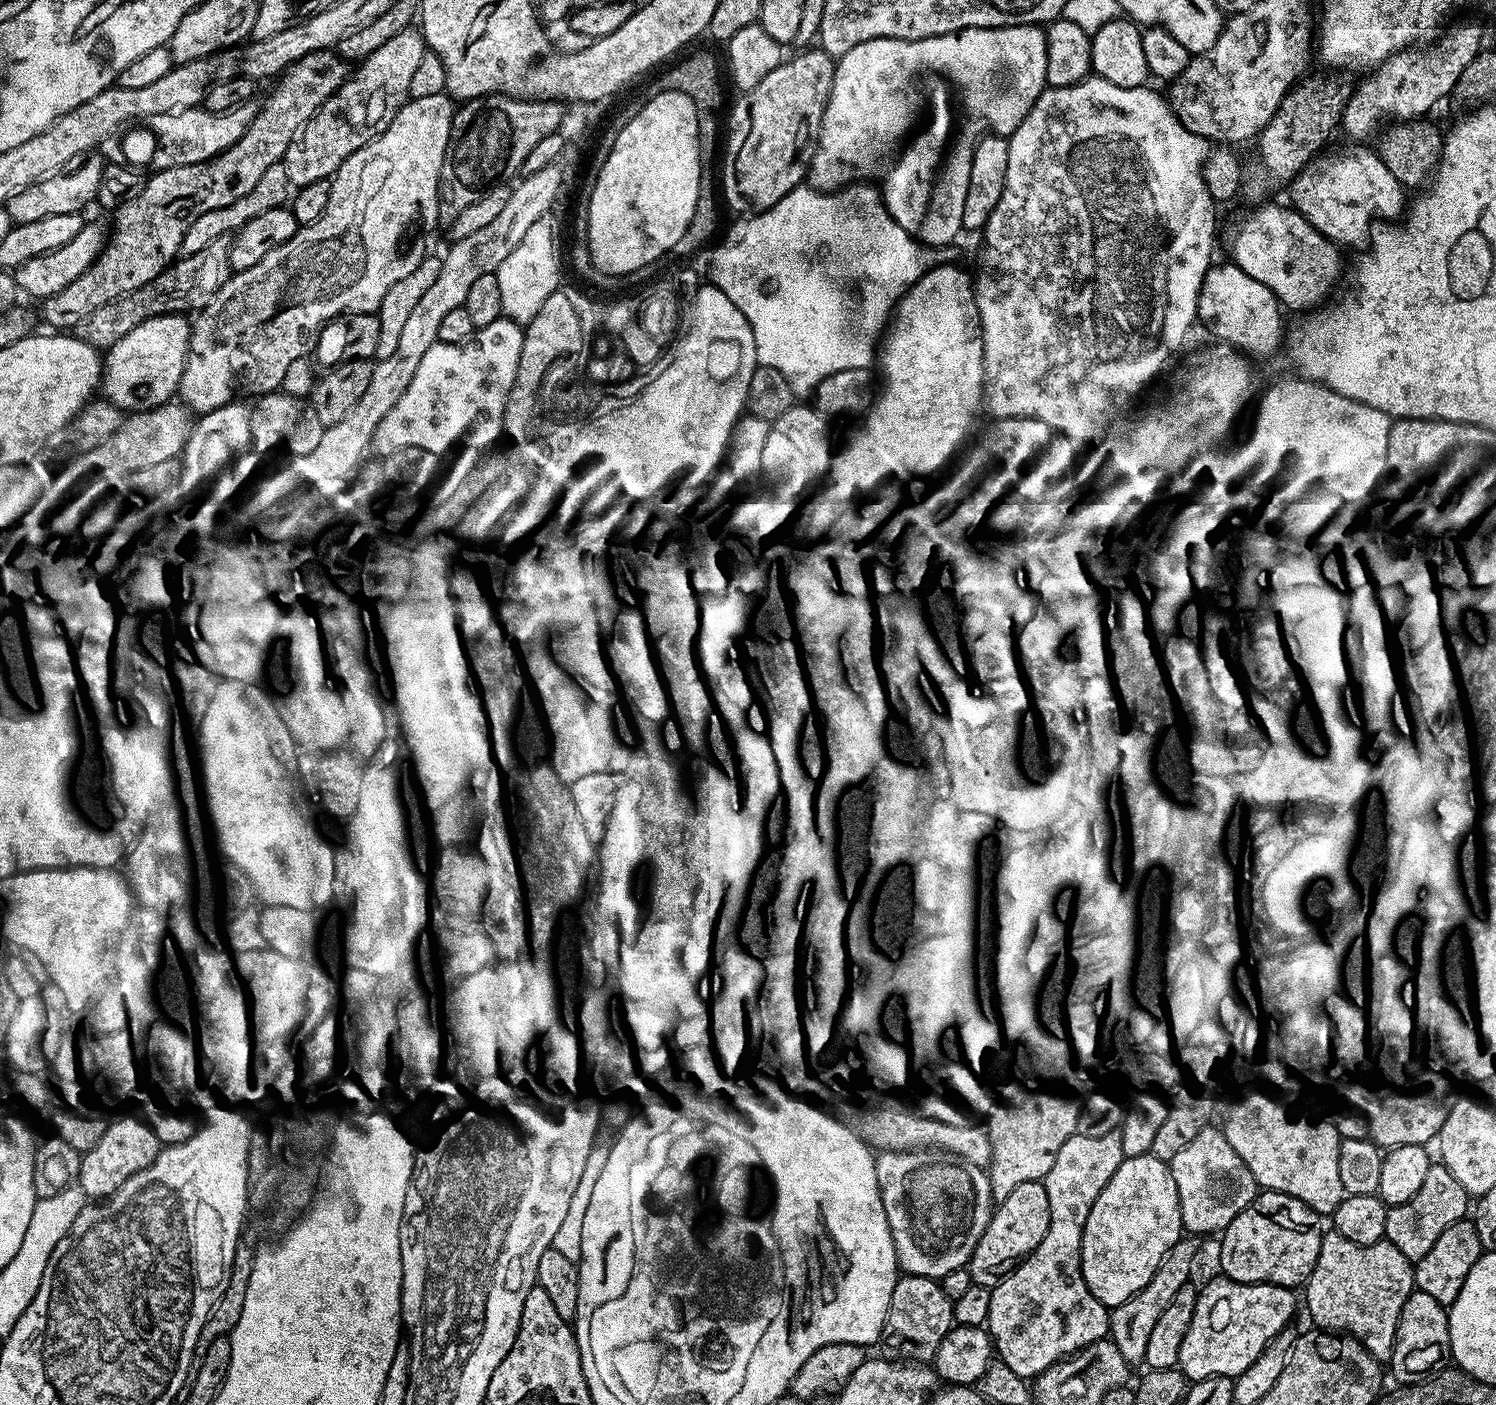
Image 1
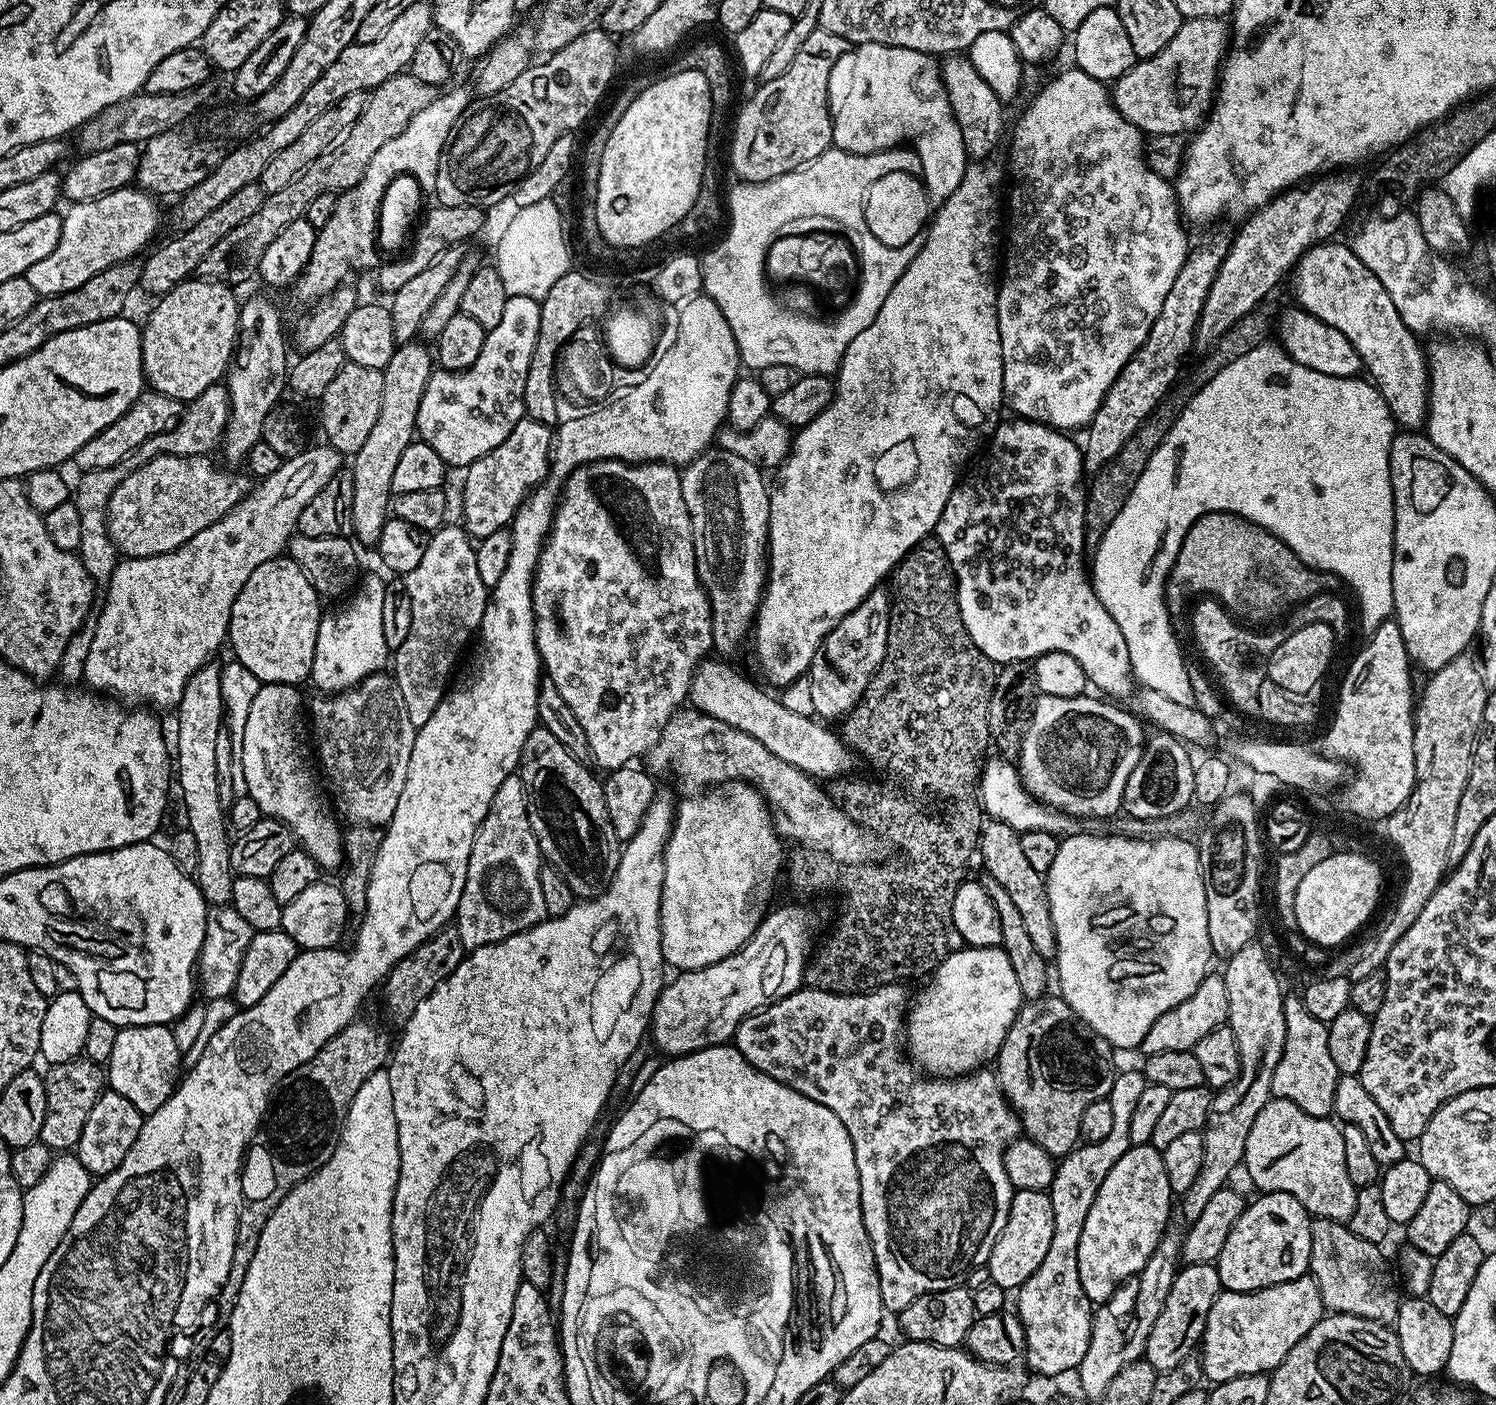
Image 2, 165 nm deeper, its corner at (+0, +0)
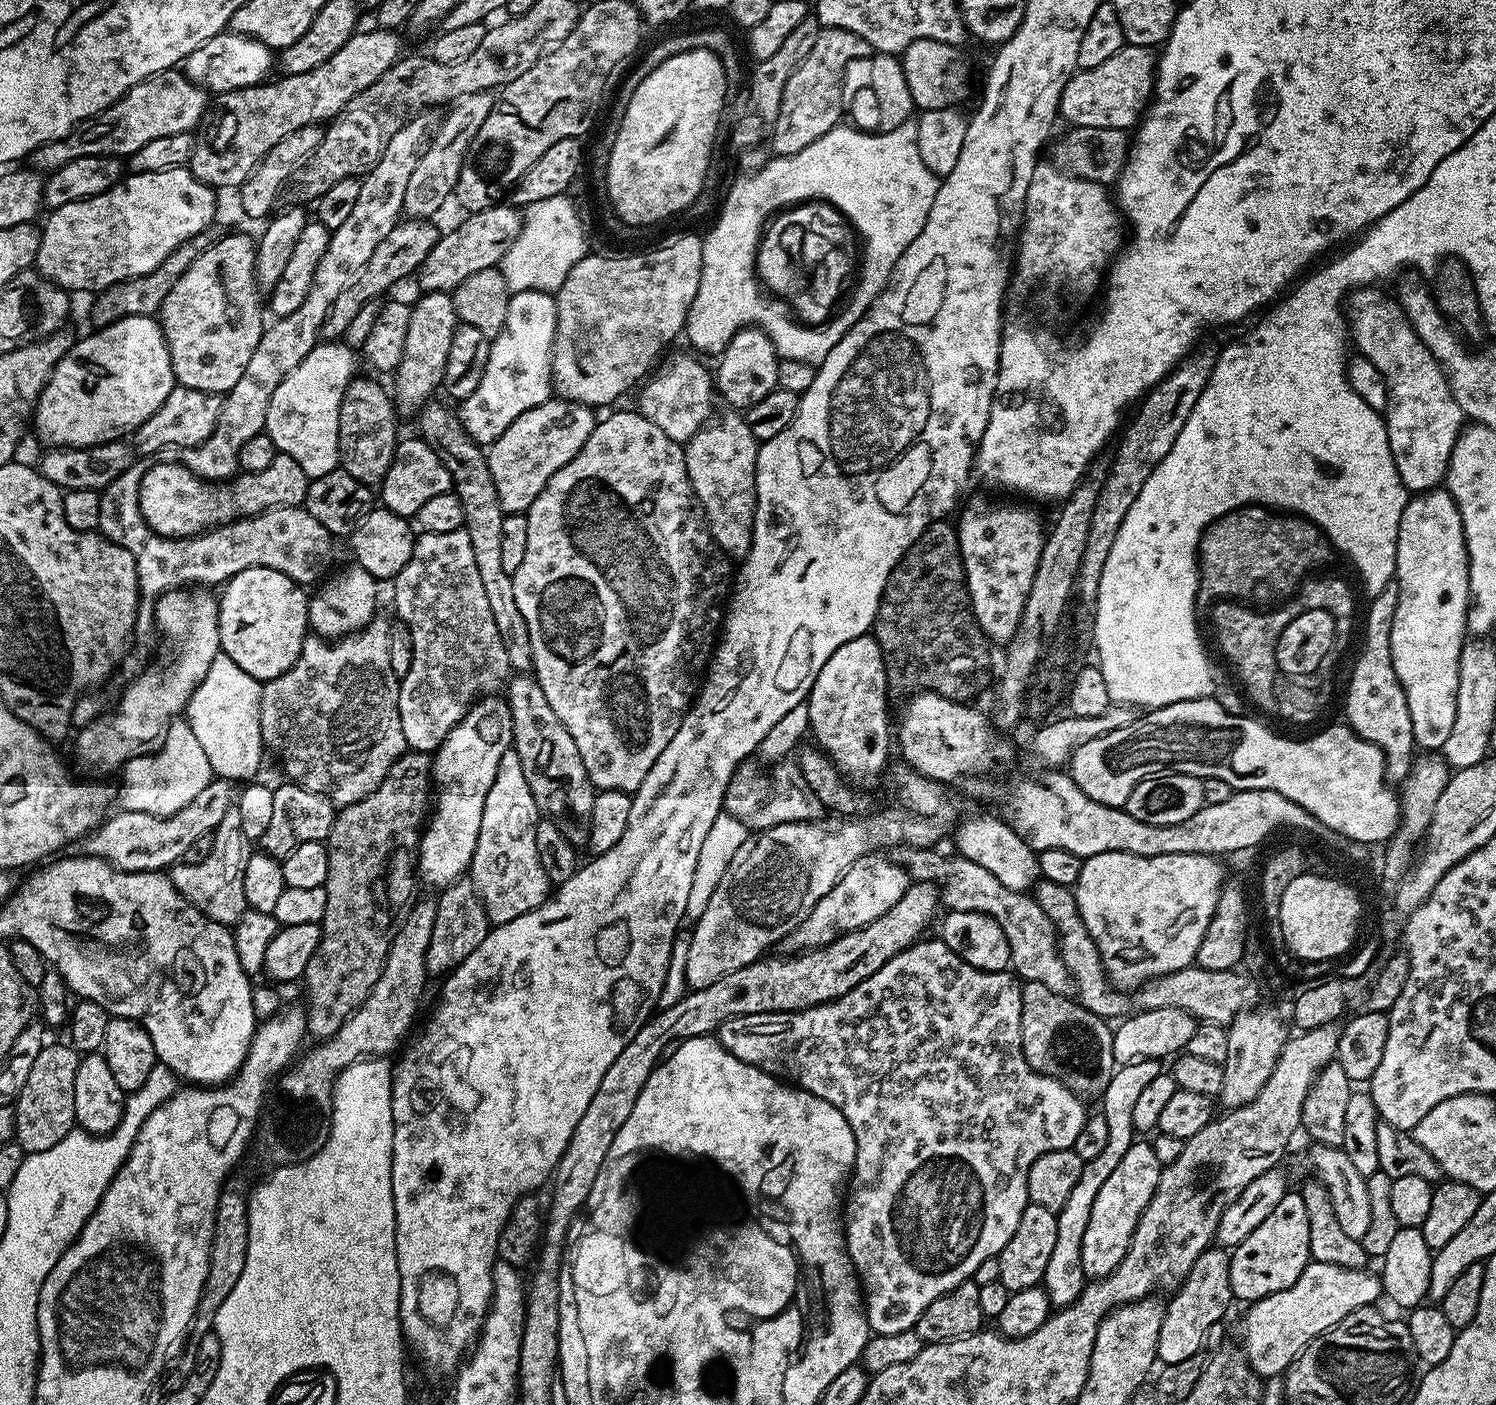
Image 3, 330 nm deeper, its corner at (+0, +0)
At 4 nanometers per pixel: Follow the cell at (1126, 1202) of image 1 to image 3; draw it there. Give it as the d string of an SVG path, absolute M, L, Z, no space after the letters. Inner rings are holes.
M1134 1142L1130 1150L1122 1154L1122 1162L1118 1162L1114 1174L1110 1174L1102 1190L1098 1190L1098 1198L1094 1198L1094 1210L1090 1210L1090 1226L1086 1226L1086 1235L1082 1237L1082 1270L1089 1281L1109 1276L1126 1256L1130 1238L1138 1226L1138 1218L1142 1210L1146 1210L1158 1186L1161 1171L1162 1166L1151 1143Z

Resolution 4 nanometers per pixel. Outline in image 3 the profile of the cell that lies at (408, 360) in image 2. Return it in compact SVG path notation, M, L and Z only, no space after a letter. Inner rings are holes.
M424 292L412 304L410 326L406 330L406 346L402 350L402 362L394 373L394 403L401 417L415 417L424 405L443 385L446 374L446 358L450 358L450 346L454 346L454 334L459 328L460 316L455 310L451 292Z

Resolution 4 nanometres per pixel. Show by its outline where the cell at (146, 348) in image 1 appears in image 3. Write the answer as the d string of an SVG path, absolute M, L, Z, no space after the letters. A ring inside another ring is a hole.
M224 236L221 240L216 240L212 245L205 247L200 255L192 261L190 270L186 270L186 274L182 274L182 278L178 278L174 290L170 290L170 294L166 294L166 298L162 302L158 313L160 321L160 329L164 332L164 337L168 343L170 350L170 362L174 366L174 374L176 375L176 383L181 388L193 388L194 390L202 390L203 392L215 392L217 394L227 394L233 386L238 382L238 378L242 378L242 370L246 370L250 358L254 358L254 350L258 346L258 342L262 338L266 327L266 319L264 320L264 312L266 316L266 304L260 301L262 289L258 278L256 277L256 240L248 236Z

